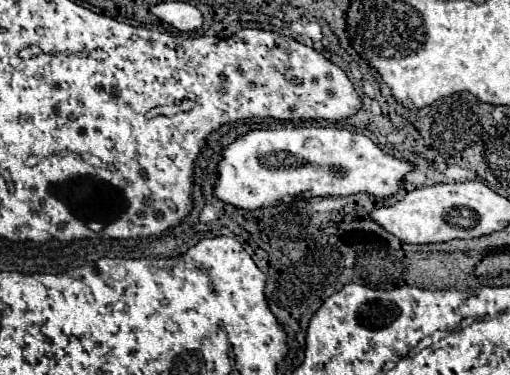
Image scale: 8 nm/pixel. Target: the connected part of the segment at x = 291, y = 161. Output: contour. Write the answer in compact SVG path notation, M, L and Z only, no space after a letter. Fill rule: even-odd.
M282 127L250 131L224 149L214 195L240 209L274 207L290 197L368 193L378 199L396 195L414 163L388 155L370 137L332 127Z

